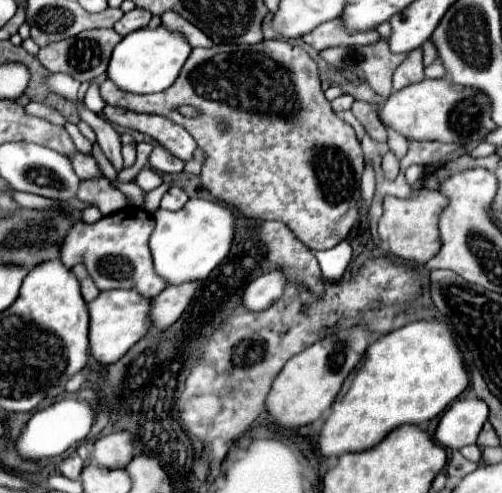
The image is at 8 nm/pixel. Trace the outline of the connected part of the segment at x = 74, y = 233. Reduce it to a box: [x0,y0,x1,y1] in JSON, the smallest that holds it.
[60,208,168,298]

